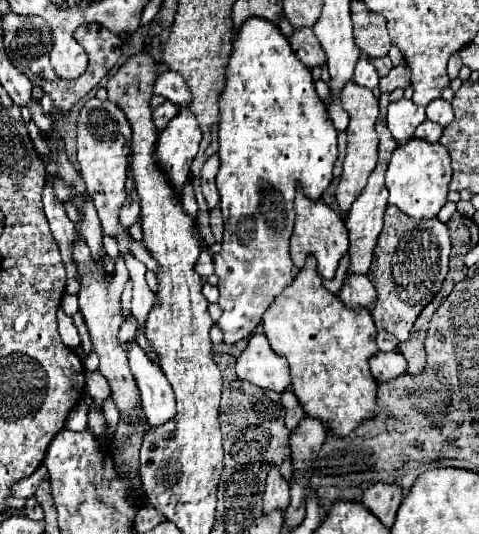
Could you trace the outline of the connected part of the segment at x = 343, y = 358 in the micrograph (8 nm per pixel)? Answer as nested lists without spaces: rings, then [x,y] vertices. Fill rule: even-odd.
[[[306,259],[302,271],[292,283],[274,299],[262,317],[262,331],[270,341],[272,349],[288,361],[292,385],[290,389],[302,403],[306,415],[322,419],[336,435],[348,435],[360,421],[376,413],[376,381],[368,367],[368,357],[378,353],[376,327],[368,311],[350,311],[334,293],[322,285],[322,277],[316,271],[314,259]]]

